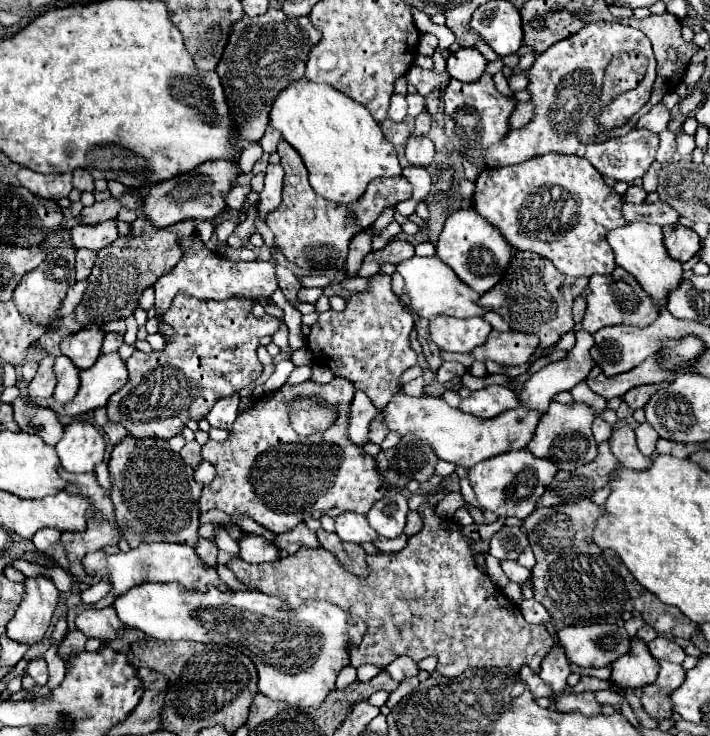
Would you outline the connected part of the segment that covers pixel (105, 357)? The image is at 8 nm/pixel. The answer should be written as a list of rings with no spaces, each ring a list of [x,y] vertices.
[[[102,353],[92,367],[80,371],[80,381],[78,395],[64,405],[64,411],[70,417],[104,407],[110,395],[128,381],[128,369],[118,353]]]

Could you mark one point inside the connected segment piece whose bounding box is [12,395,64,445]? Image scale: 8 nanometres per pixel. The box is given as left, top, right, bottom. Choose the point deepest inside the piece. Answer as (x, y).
(31, 418)

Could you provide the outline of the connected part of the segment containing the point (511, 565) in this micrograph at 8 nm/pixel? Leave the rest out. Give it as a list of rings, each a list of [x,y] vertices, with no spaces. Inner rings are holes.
[[[502,561],[500,565],[502,565],[502,569],[504,569],[504,573],[506,573],[506,577],[508,577],[510,581],[514,581],[514,583],[518,583],[518,585],[522,585],[522,583],[526,583],[526,581],[528,581],[528,577],[530,577],[530,571],[528,571],[526,567],[522,567],[522,565],[518,565],[516,561]]]

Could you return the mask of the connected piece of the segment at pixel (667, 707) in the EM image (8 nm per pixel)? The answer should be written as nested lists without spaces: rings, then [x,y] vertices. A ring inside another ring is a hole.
[[[660,661],[660,673],[658,679],[642,689],[642,709],[652,717],[652,719],[670,719],[672,711],[672,701],[670,695],[682,685],[686,677],[686,671],[682,669],[682,665],[676,663],[668,663],[668,661]]]

